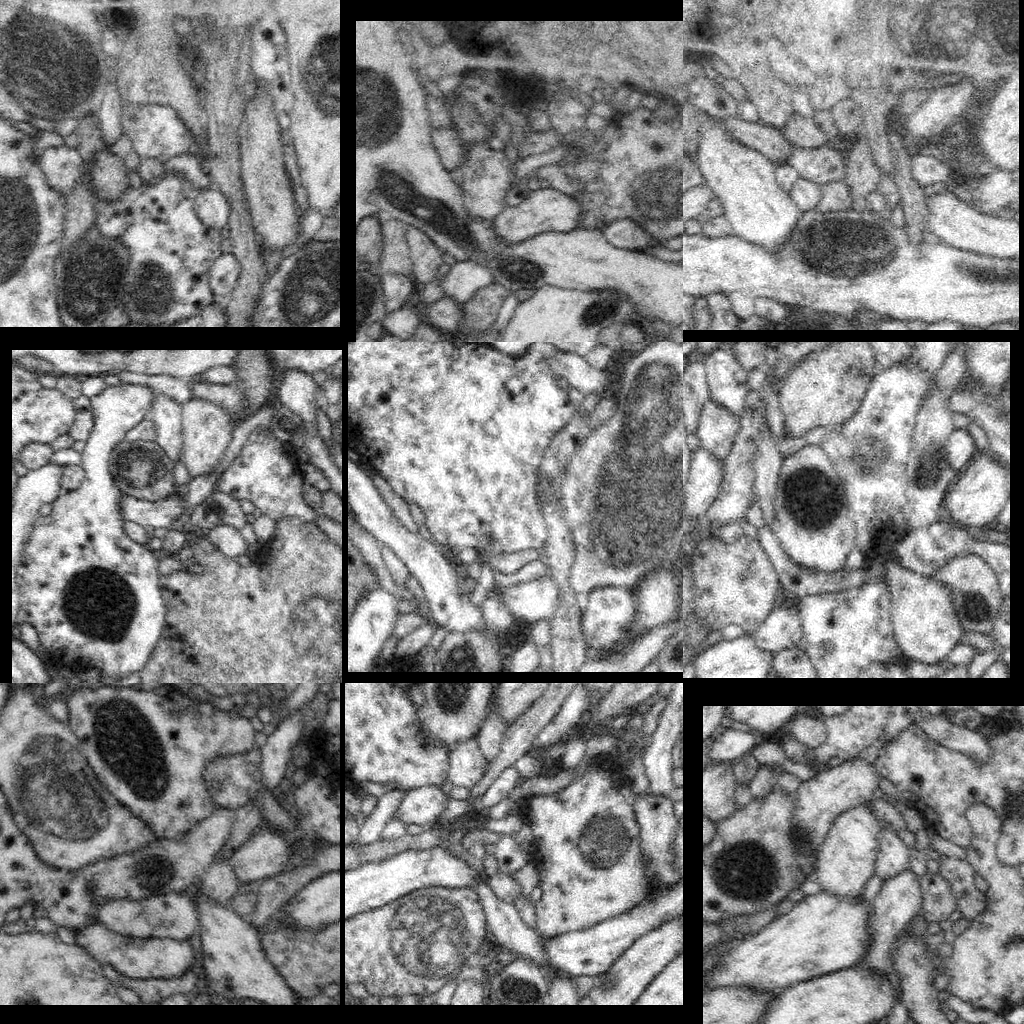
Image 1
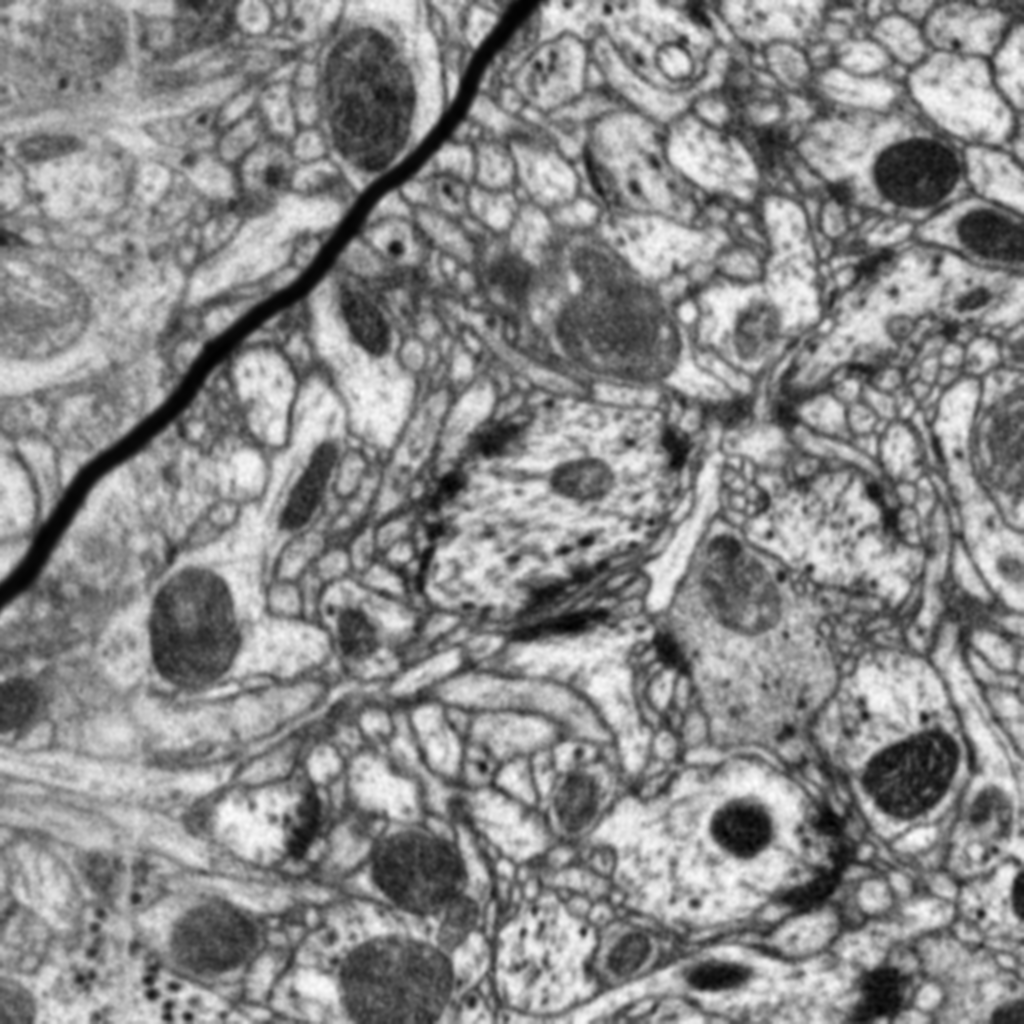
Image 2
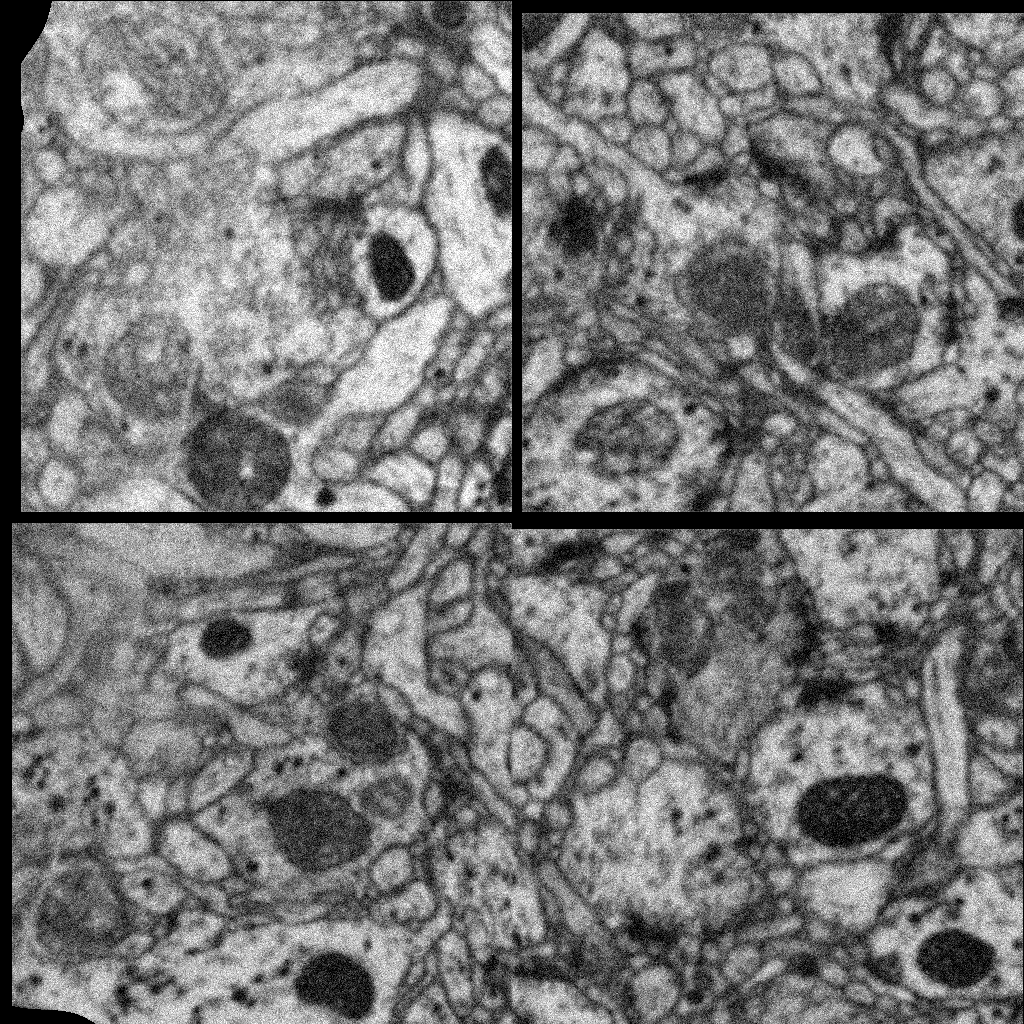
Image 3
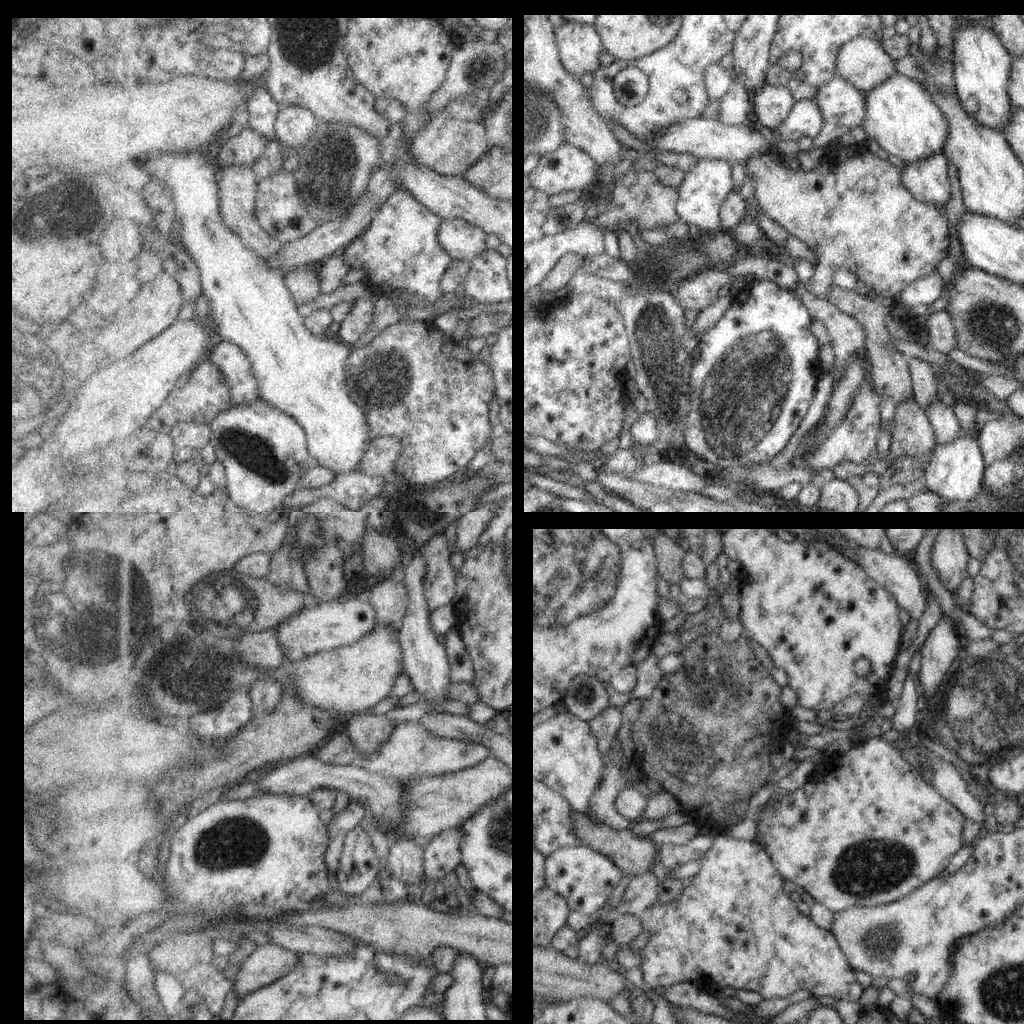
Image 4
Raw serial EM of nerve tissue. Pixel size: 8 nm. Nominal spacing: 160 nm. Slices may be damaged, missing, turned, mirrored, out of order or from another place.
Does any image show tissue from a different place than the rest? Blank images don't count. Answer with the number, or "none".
none

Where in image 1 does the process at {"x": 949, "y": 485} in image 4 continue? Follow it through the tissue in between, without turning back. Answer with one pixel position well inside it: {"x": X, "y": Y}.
{"x": 332, "y": 898}

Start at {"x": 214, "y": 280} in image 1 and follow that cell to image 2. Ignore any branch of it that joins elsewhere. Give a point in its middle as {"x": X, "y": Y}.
{"x": 377, "y": 722}

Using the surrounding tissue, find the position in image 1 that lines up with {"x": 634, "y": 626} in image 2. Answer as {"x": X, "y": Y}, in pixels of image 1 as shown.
{"x": 288, "y": 507}

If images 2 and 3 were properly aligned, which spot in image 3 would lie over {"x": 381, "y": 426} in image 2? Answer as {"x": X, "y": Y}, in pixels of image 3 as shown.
{"x": 498, "y": 325}

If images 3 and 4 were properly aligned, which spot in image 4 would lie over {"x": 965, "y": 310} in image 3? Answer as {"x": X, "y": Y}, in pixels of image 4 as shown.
{"x": 822, "y": 352}

